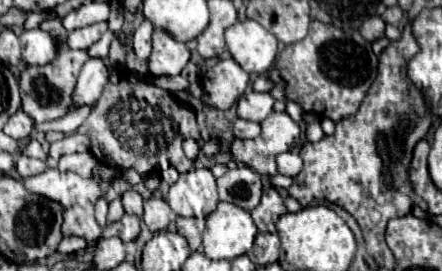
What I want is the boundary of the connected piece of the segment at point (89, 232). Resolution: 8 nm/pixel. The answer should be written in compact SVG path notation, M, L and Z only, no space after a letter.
M46 169L40 175L26 177L24 185L28 191L44 195L52 201L58 201L64 207L64 225L62 225L64 235L78 235L78 237L84 237L88 243L98 241L98 237L102 235L102 227L94 219L94 205L102 197L102 189L94 179L84 179L70 171L62 173L58 169Z

